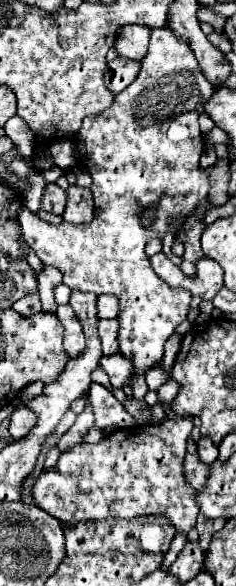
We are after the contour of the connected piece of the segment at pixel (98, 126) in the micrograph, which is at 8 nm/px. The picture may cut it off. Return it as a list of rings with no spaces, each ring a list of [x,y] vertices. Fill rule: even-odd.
[[[155,28],[149,42],[149,52],[141,60],[141,72],[133,84],[129,84],[107,112],[83,118],[83,126],[77,134],[79,160],[93,178],[91,192],[95,198],[95,218],[89,224],[76,226],[68,222],[47,224],[27,206],[19,210],[19,224],[25,242],[35,250],[43,264],[51,264],[63,272],[63,284],[71,290],[113,294],[119,298],[119,352],[133,360],[137,378],[133,382],[133,398],[145,404],[147,384],[141,372],[155,366],[163,358],[165,340],[173,334],[175,326],[187,318],[191,294],[187,290],[171,292],[169,284],[151,268],[145,246],[149,240],[163,240],[171,232],[171,220],[187,218],[209,192],[209,174],[201,170],[199,158],[203,154],[203,134],[199,130],[199,114],[205,112],[207,100],[215,88],[203,76],[187,40],[179,40],[169,28]],[[155,210],[149,226],[143,224],[143,214]]]

